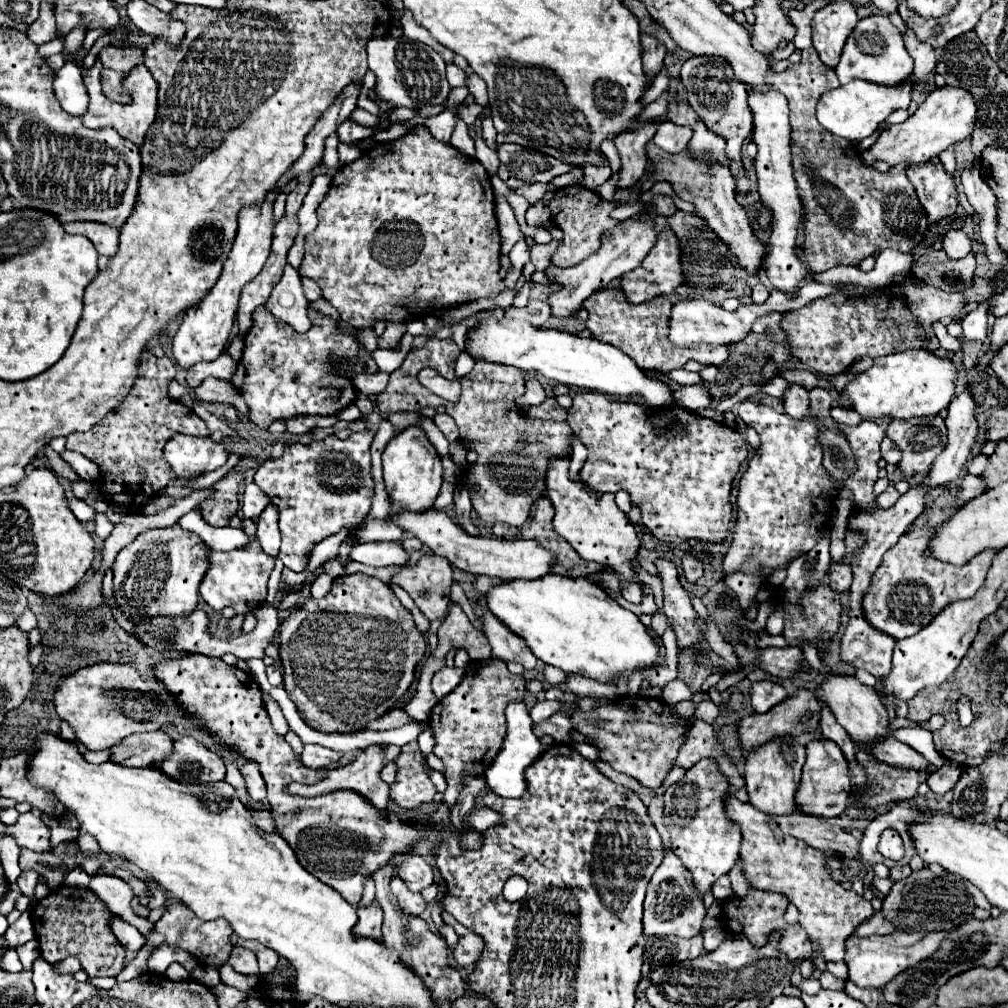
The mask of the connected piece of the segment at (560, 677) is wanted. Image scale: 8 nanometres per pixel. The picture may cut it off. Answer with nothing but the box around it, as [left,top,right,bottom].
[544,666,570,684]

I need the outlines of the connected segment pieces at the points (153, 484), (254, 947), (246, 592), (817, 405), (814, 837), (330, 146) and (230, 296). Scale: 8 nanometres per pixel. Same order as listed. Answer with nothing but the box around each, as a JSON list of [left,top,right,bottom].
[[66,350,210,512],[232,934,280,974],[200,540,274,614],[810,388,836,424],[774,812,860,858],[322,134,340,170],[174,188,278,368]]

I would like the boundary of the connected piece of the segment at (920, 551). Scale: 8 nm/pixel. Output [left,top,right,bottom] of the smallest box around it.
[862,528,996,640]

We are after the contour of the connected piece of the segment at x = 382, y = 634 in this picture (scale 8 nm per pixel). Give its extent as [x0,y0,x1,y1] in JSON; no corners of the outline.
[278,574,426,732]

